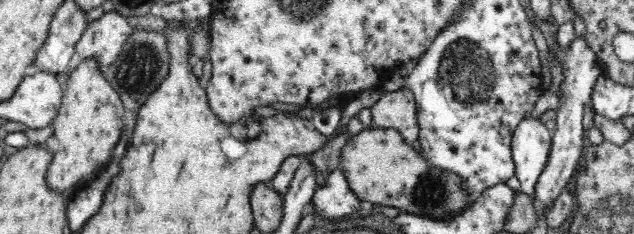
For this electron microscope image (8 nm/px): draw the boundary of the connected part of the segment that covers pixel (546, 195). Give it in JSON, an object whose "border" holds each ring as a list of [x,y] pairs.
{"border":[[[574,39],[574,45],[568,53],[563,53],[560,48],[560,56],[564,58],[564,80],[561,83],[560,106],[556,109],[556,129],[552,131],[553,137],[548,161],[542,174],[538,177],[538,183],[536,183],[536,193],[533,198],[535,215],[540,213],[542,207],[551,207],[562,191],[570,189],[572,179],[576,176],[575,167],[584,151],[585,130],[582,126],[582,111],[584,104],[591,99],[594,85],[602,74],[601,67],[585,40]]]}

